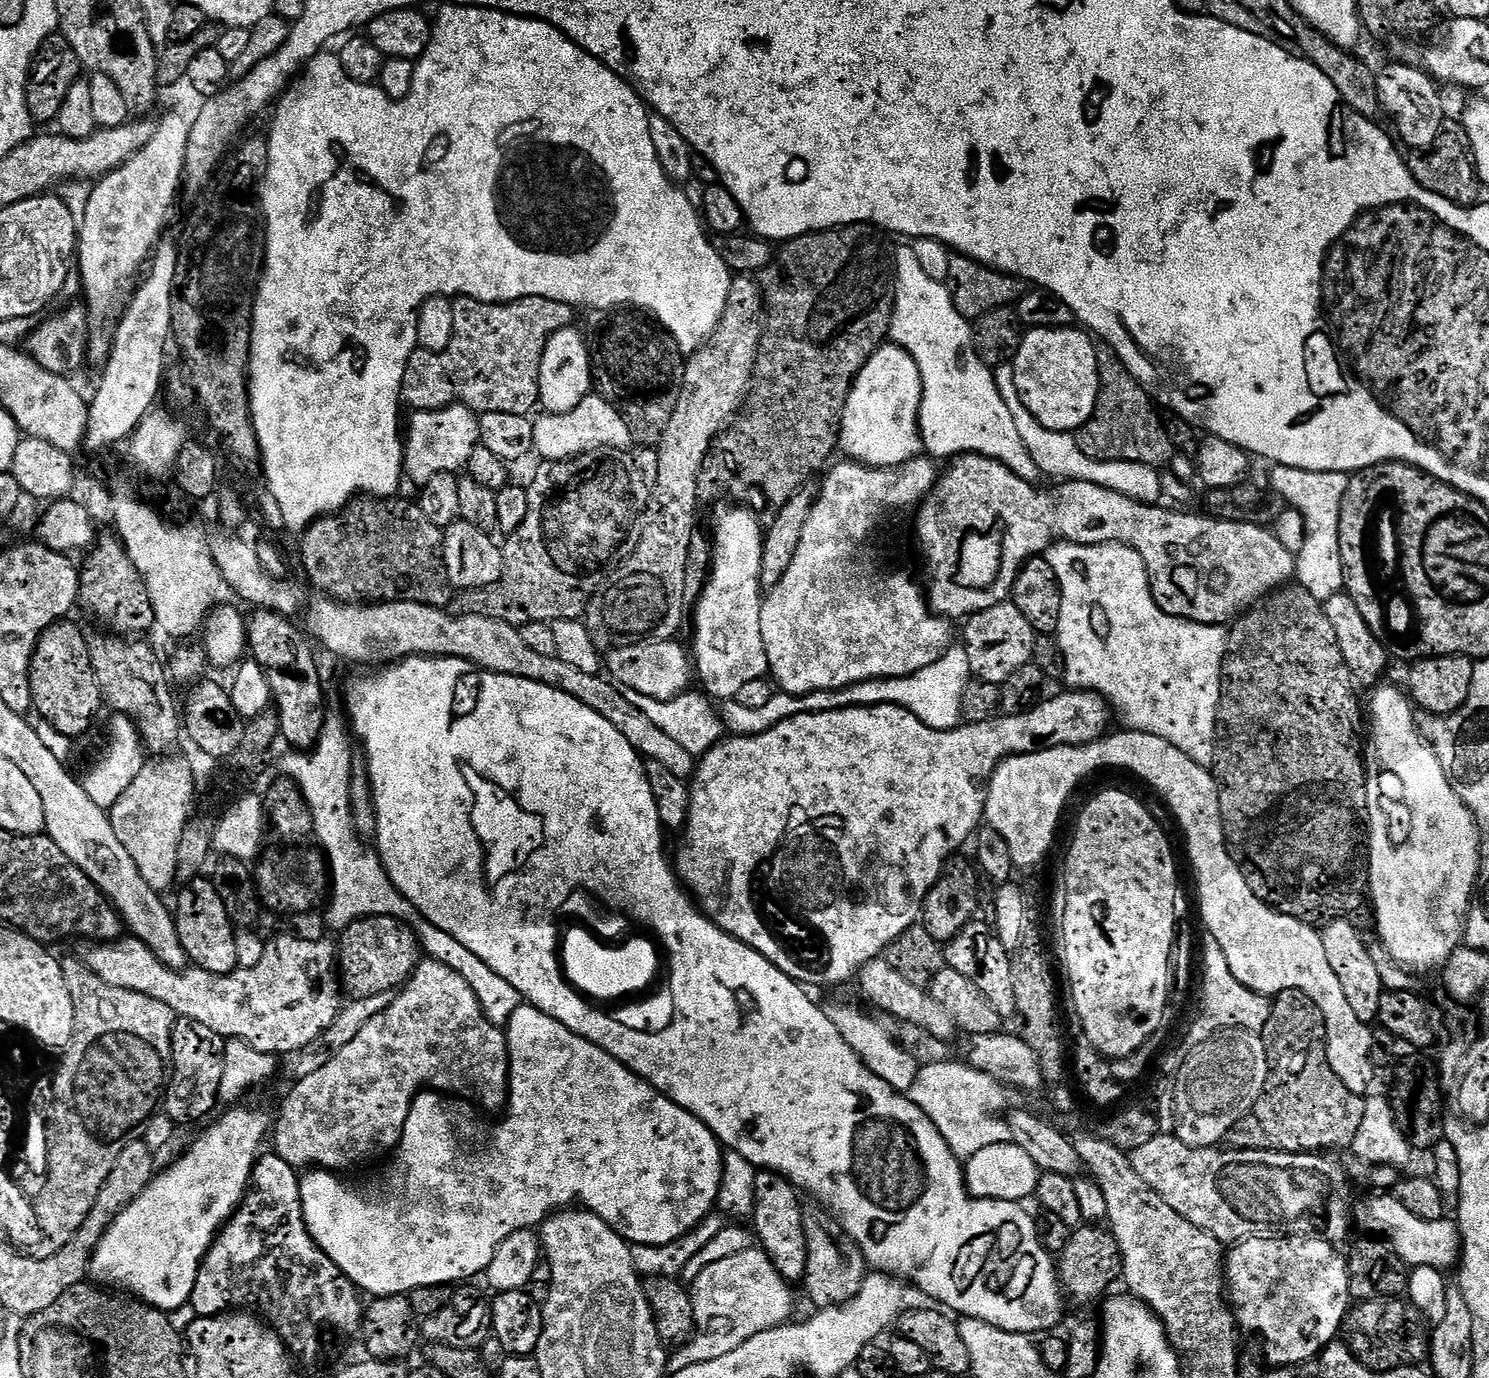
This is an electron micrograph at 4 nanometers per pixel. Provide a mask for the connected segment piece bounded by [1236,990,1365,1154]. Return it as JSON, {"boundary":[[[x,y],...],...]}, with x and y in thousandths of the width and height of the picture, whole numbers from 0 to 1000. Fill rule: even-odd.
{"boundary":[[[864,718],[854,726],[853,739],[848,750],[849,761],[852,766],[852,782],[850,788],[845,797],[846,804],[841,804],[844,810],[838,813],[838,819],[835,819],[835,824],[830,827],[831,830],[846,830],[845,836],[878,836],[879,837],[889,837],[891,833],[907,834],[909,823],[916,804],[915,795],[904,791],[901,788],[901,782],[896,779],[891,765],[891,745],[888,739],[888,733],[882,730],[881,725],[874,718]]]}

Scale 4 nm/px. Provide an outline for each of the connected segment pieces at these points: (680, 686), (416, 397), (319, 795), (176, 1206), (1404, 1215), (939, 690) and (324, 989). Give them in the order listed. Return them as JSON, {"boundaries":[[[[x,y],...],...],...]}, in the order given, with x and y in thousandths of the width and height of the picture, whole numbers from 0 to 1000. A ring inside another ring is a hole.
{"boundaries":[[[[441,464],[426,469],[410,471],[406,482],[410,493],[417,499],[428,501],[435,506],[449,510],[463,500],[463,492],[466,491],[464,477],[454,464]]],[[[354,215],[350,218],[345,218],[340,221],[327,221],[323,218],[316,218],[314,216],[307,217],[305,220],[305,245],[302,248],[302,251],[300,251],[298,255],[285,255],[281,254],[275,260],[275,263],[271,269],[271,283],[270,290],[272,294],[275,293],[277,298],[289,298],[291,296],[301,296],[304,293],[312,293],[314,296],[316,296],[320,300],[324,300],[329,298],[336,298],[339,300],[347,300],[355,302],[357,298],[361,296],[362,289],[362,264],[364,263],[365,255],[367,254],[368,245],[377,240],[378,238],[385,237],[384,232],[385,221],[380,219],[375,219],[369,216],[364,216],[363,215]]],[[[218,522],[218,532],[213,537],[212,544],[210,545],[196,544],[194,549],[189,553],[188,557],[191,564],[197,566],[201,571],[201,575],[207,583],[210,591],[210,603],[212,609],[215,609],[218,618],[220,620],[220,629],[222,631],[222,650],[223,654],[220,656],[220,671],[225,675],[230,675],[246,665],[264,665],[277,673],[279,681],[285,694],[297,698],[302,701],[313,713],[316,713],[316,718],[321,724],[321,727],[325,734],[325,738],[330,743],[340,745],[350,730],[349,722],[340,710],[332,707],[321,692],[318,692],[308,684],[302,678],[294,675],[281,660],[276,656],[269,647],[263,642],[261,636],[261,632],[255,626],[255,620],[247,615],[244,615],[245,610],[242,609],[239,603],[236,595],[235,567],[236,555],[236,540],[234,529],[228,522]],[[234,534],[234,537],[234,538]],[[223,629],[223,631],[222,630]]],[[[161,803],[154,803],[156,805],[146,816],[141,816],[119,845],[103,853],[95,866],[76,882],[70,898],[64,902],[62,916],[58,919],[59,926],[62,930],[71,929],[73,932],[87,935],[91,943],[111,953],[117,952],[128,944],[137,911],[142,905],[148,892],[161,877],[167,864],[167,857],[169,856],[169,847],[175,835],[175,829],[181,821],[181,810],[180,813],[179,808],[172,804],[158,803]]],[[[924,866],[922,871],[919,871],[917,874],[911,873],[909,877],[909,885],[911,889],[919,891],[919,895],[929,898],[935,903],[943,917],[948,920],[960,919],[972,922],[972,919],[977,918],[981,914],[981,898],[979,889],[974,885],[970,884],[966,887],[958,887],[955,884],[950,884],[942,872],[939,872],[937,867]]],[[[640,469],[630,480],[627,480],[627,483],[622,483],[622,486],[617,486],[606,492],[580,493],[578,496],[572,496],[571,499],[564,499],[561,502],[544,502],[542,505],[533,505],[524,501],[512,514],[498,512],[492,507],[486,509],[483,512],[482,517],[488,532],[494,534],[508,534],[522,527],[522,524],[536,518],[557,517],[563,514],[582,514],[584,511],[600,511],[611,515],[622,527],[637,531],[639,528],[645,528],[646,504],[653,493],[651,478],[649,472],[646,469]]],[[[185,679],[178,684],[178,692],[173,701],[168,703],[159,702],[158,705],[144,707],[131,701],[123,704],[115,702],[108,698],[95,682],[81,681],[75,684],[64,684],[55,692],[56,700],[71,716],[82,718],[90,718],[98,721],[118,734],[119,738],[130,740],[136,745],[141,745],[144,750],[162,755],[167,760],[179,766],[190,768],[201,764],[204,760],[211,756],[214,751],[220,747],[227,739],[230,726],[230,712],[227,708],[227,688],[220,682],[201,682],[199,679]]]]}

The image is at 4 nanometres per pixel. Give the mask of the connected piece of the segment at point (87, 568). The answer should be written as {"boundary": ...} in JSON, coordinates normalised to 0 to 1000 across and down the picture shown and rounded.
{"boundary":[[[80,388],[70,389],[61,396],[58,401],[59,407],[54,416],[53,440],[57,441],[62,447],[65,447],[71,453],[73,459],[81,463],[94,463],[96,459],[105,456],[103,440],[101,437],[101,431],[95,417],[93,415],[90,408],[83,398],[83,393]]]}

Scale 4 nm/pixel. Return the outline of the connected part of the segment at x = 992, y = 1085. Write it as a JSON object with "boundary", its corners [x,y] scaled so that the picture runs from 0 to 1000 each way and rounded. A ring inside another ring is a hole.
{"boundary":[[[633,769],[629,772],[620,773],[614,782],[611,797],[627,814],[633,826],[643,840],[649,840],[655,835],[662,835],[662,832],[676,830],[680,827],[677,813],[669,806],[672,804],[673,787],[665,779],[658,778],[649,771],[641,772]]]}

